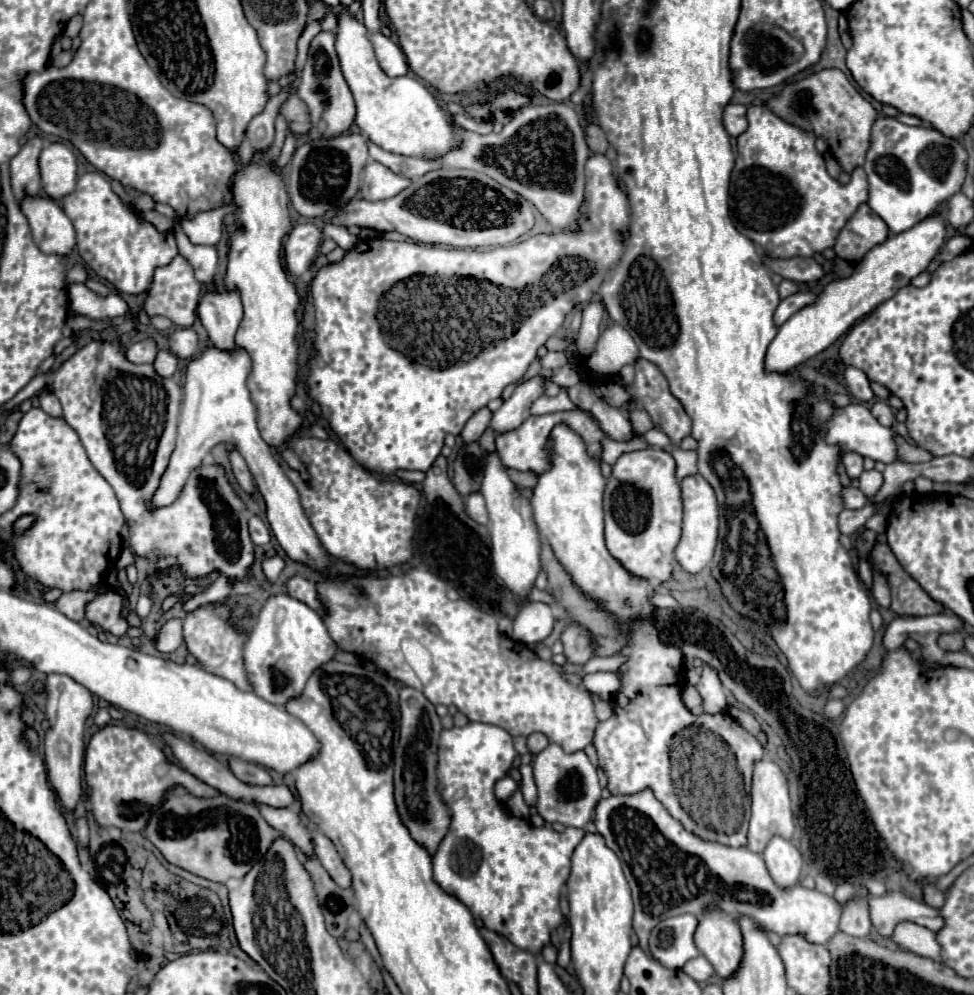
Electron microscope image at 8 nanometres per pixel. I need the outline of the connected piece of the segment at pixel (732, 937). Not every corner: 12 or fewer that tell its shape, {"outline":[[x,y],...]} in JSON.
{"outline":[[718,909],[700,917],[694,939],[720,979],[742,963],[742,933]]}

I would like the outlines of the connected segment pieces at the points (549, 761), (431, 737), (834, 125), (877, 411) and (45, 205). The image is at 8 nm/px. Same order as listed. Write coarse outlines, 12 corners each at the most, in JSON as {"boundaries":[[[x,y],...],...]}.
{"boundaries":[[[548,743],[534,761],[536,809],[586,827],[600,783],[584,751]],[[400,689],[396,805],[430,853],[450,827],[436,785],[440,717]],[[840,69],[788,83],[766,107],[864,165],[878,113]],[[876,401],[870,411],[884,427],[894,425],[888,403]],[[52,199],[20,207],[42,253],[74,249],[74,227]]]}

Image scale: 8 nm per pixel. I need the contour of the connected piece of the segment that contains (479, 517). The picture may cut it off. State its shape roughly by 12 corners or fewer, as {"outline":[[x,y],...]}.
{"outline":[[480,491],[466,495],[466,513],[482,525],[488,523]]}

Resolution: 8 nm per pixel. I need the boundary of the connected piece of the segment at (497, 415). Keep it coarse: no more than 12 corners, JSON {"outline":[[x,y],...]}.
{"outline":[[534,377],[516,387],[492,415],[494,435],[512,431],[530,417],[530,405],[544,393]]}

